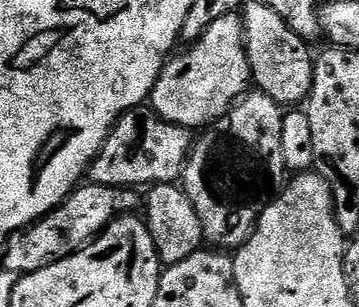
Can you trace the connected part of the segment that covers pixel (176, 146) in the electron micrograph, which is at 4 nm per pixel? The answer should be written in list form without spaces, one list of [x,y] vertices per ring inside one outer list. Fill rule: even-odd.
[[[149,109],[124,113],[104,141],[88,172],[91,183],[109,187],[142,189],[159,183],[177,184],[186,170],[186,160],[192,150],[191,128],[169,123]]]

